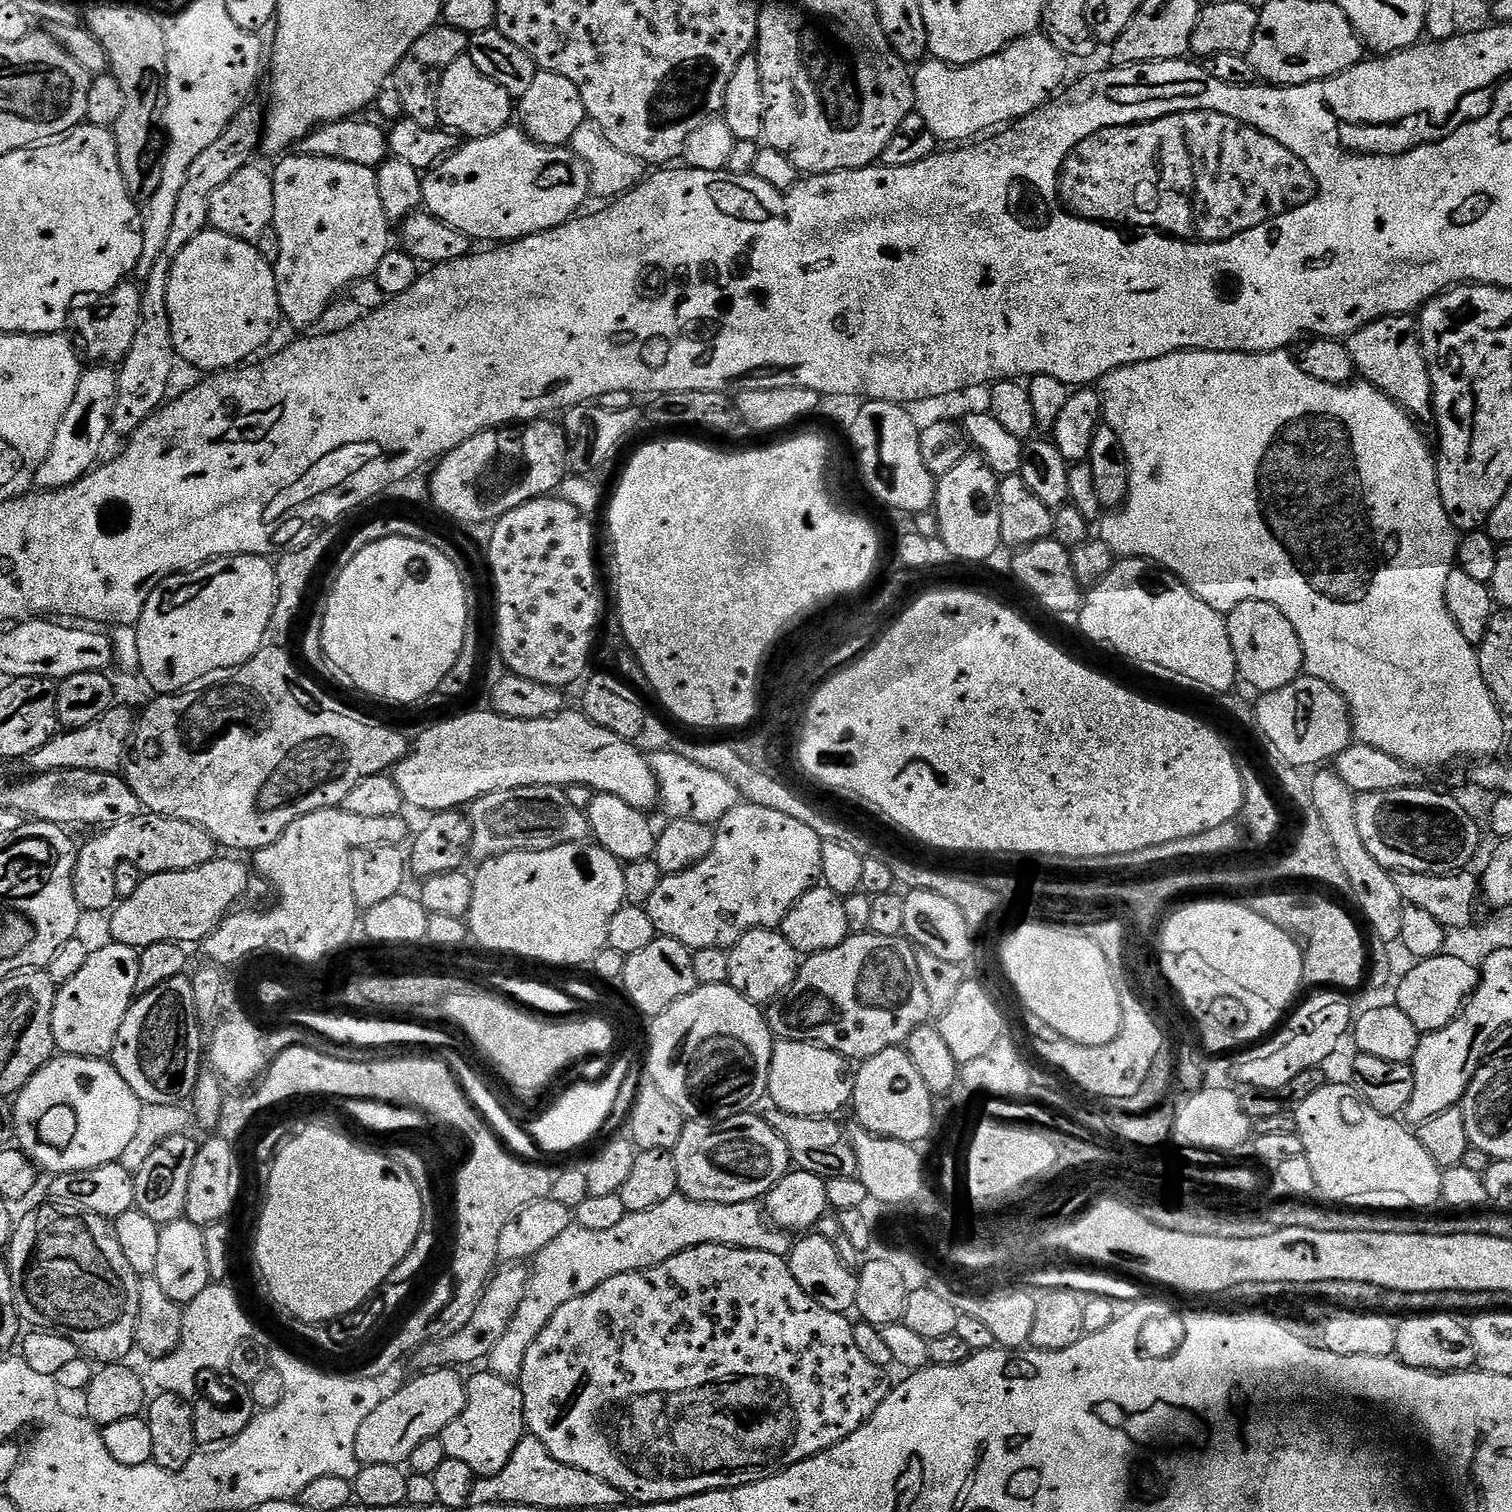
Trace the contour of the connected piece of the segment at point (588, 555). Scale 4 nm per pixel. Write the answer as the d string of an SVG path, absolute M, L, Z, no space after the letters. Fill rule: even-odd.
M549 494L534 498L510 510L491 525L492 537L488 540L488 568L492 571L492 584L496 587L496 640L500 643L500 656L508 667L505 669L513 676L530 678L532 682L542 682L543 685L564 690L567 689L567 684L574 683L580 675L583 677L589 671L588 659L591 658L592 647L596 644L595 632L600 624L600 615L604 612L604 600L600 597L600 576L596 573L596 532L588 520L591 520L589 513L559 495Z

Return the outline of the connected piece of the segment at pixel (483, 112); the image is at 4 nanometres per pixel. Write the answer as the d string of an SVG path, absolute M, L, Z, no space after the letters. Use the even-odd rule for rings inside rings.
M467 54L457 58L442 74L442 86L438 86L438 118L445 129L464 138L498 134L514 120L514 98L498 82L486 78Z

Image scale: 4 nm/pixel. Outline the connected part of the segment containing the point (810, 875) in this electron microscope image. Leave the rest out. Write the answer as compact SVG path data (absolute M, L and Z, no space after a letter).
M741 802L720 819L715 830L714 850L710 850L710 854L706 854L698 866L690 866L690 870L661 875L658 890L654 890L646 905L650 922L654 922L659 935L682 942L682 946L693 950L727 950L733 948L738 938L750 930L775 929L783 925L786 914L796 905L798 898L817 887L821 879L824 841L817 832L810 830L810 826L806 826L806 822L798 822L798 818L782 814L782 810Z

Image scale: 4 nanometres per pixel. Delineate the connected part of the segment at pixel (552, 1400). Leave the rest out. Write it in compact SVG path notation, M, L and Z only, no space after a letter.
M725 1244L694 1246L686 1249L685 1252L674 1254L674 1258L666 1258L666 1262L653 1268L647 1268L641 1272L618 1274L614 1278L602 1282L594 1290L590 1290L590 1294L570 1298L570 1302L566 1302L566 1306L558 1306L554 1318L550 1318L550 1322L546 1322L542 1334L538 1334L538 1338L534 1338L534 1342L530 1342L530 1346L526 1350L526 1358L522 1358L522 1374L518 1381L518 1387L524 1399L524 1422L527 1431L538 1437L542 1446L546 1446L546 1450L550 1450L550 1454L554 1454L554 1458L558 1458L558 1462L566 1462L566 1466L586 1470L586 1474L594 1474L598 1478L610 1482L612 1488L617 1488L624 1497L637 1504L667 1504L669 1500L684 1500L688 1496L701 1496L703 1492L719 1492L721 1488L737 1488L752 1484L756 1480L765 1480L767 1476L772 1476L774 1473L782 1471L783 1468L789 1468L806 1458L822 1454L826 1450L830 1450L830 1446L850 1438L850 1434L854 1434L854 1430L858 1430L867 1420L871 1420L874 1410L878 1410L878 1406L882 1406L882 1402L887 1398L890 1391L887 1376L889 1373L883 1368L874 1366L874 1362L869 1362L858 1351L858 1345L854 1343L853 1321L848 1319L849 1317L843 1312L826 1310L826 1306L818 1306L818 1302L814 1302L814 1298L810 1298L810 1294L806 1294L806 1290L802 1290L802 1286L798 1286L798 1282L794 1282L794 1274L790 1274L790 1266L783 1256L766 1254L762 1250L731 1248Z

